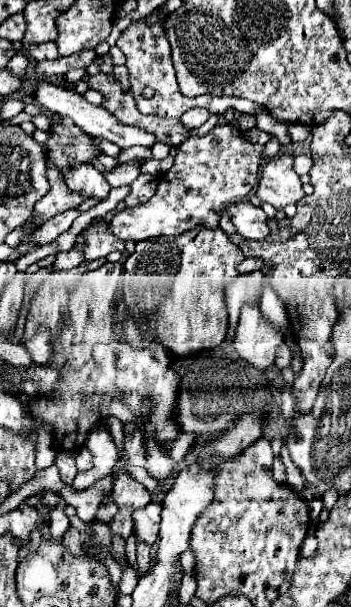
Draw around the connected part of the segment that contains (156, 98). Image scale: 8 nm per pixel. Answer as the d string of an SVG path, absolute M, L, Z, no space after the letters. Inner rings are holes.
M141 19L137 23L131 23L121 33L121 37L117 39L117 47L127 57L125 65L129 69L131 91L133 91L135 103L137 103L137 107L143 115L155 113L159 117L177 117L179 119L191 107L205 107L209 113L221 113L221 115L225 115L225 111L229 107L235 109L235 111L241 111L241 113L251 113L251 115L259 115L263 111L263 107L259 107L259 105L255 105L247 99L237 99L237 97L211 97L211 95L199 95L195 99L185 97L179 91L179 85L177 85L177 79L175 79L175 69L173 69L173 63L171 63L171 47L169 47L169 41L165 37L161 21L151 25L151 27L145 25L145 19ZM147 87L151 87L155 91L153 97L149 97L149 99L143 95L143 91Z

